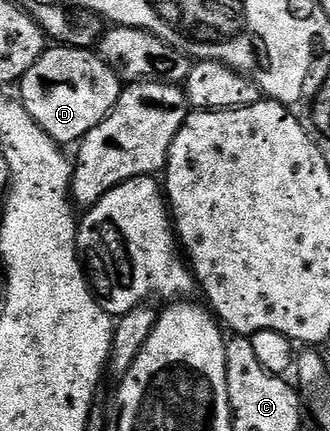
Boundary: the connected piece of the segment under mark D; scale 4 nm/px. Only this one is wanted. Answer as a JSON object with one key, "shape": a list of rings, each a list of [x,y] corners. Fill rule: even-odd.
{"shape":[[[48,46],[44,53],[26,70],[18,82],[18,99],[26,106],[30,118],[50,134],[61,146],[75,145],[83,140],[94,126],[98,126],[114,110],[122,91],[122,81],[100,57],[99,51],[90,48]]]}

